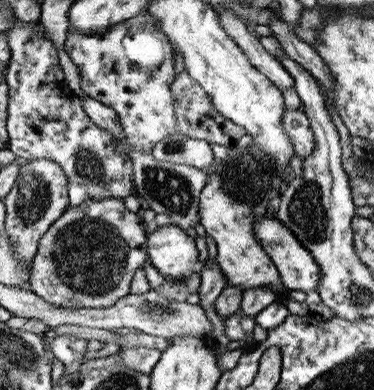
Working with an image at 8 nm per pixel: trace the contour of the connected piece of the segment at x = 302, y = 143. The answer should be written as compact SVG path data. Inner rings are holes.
M285 109L283 126L294 145L294 153L298 154L302 161L310 157L315 150L316 140L308 116L298 109Z

